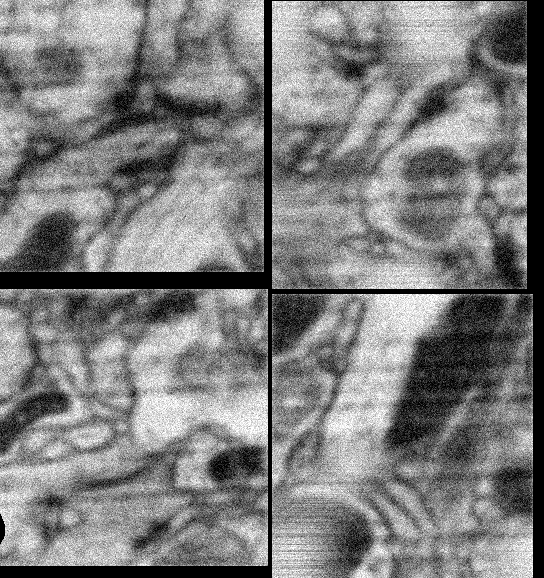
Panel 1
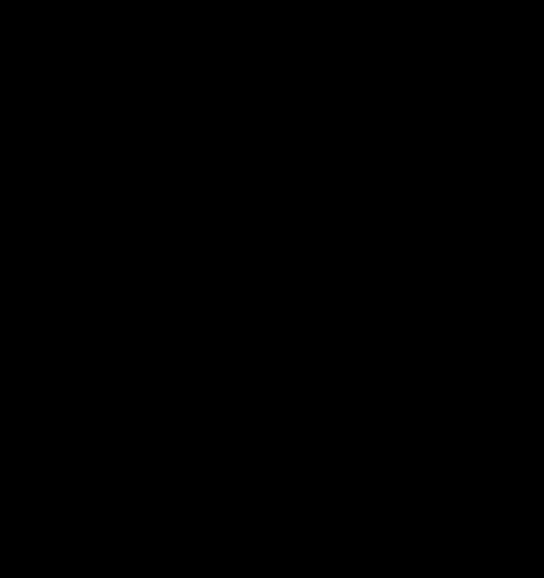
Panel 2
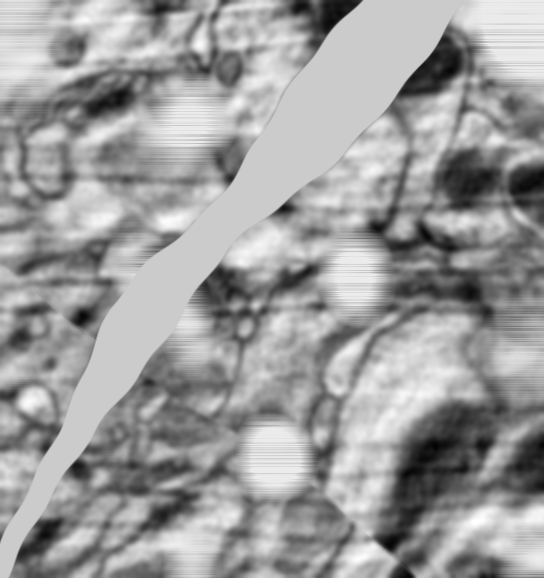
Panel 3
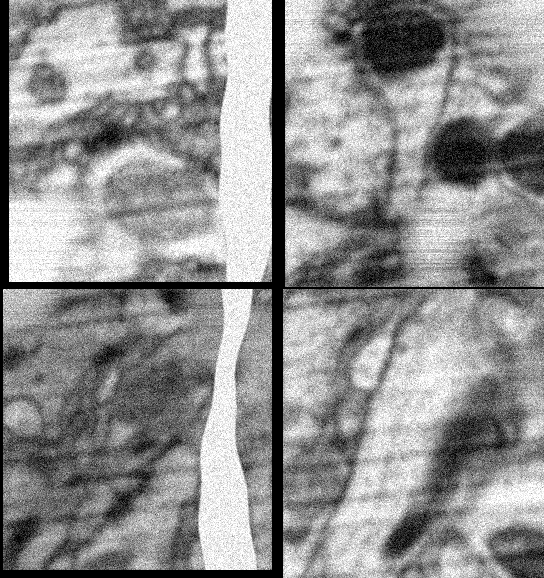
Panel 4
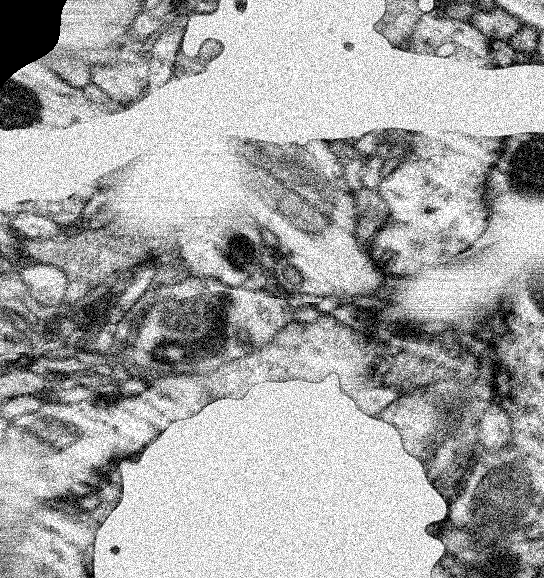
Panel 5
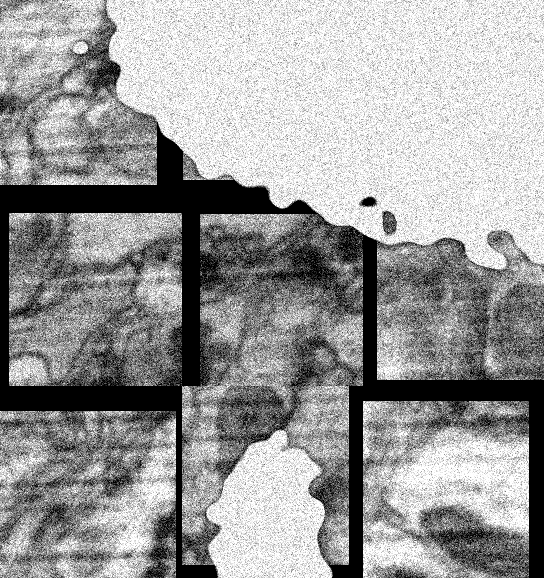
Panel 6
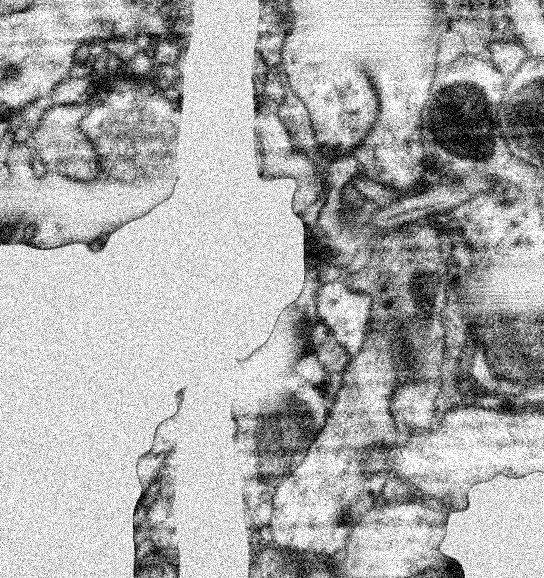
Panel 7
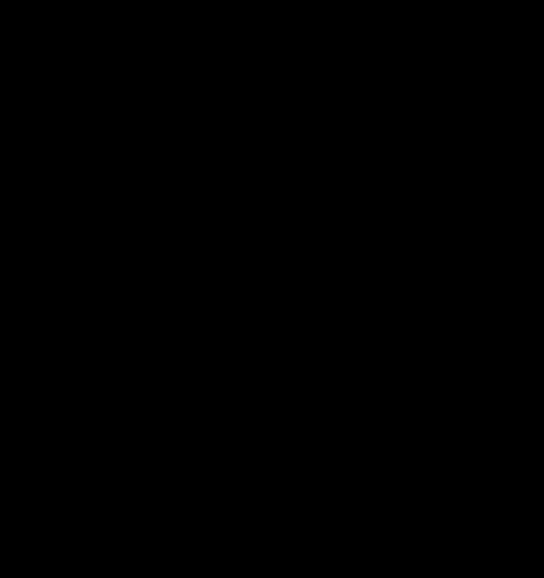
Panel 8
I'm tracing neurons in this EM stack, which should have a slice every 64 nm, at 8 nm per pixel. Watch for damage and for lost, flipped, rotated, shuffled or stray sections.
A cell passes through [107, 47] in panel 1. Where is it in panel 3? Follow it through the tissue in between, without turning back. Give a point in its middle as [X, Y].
[350, 157]

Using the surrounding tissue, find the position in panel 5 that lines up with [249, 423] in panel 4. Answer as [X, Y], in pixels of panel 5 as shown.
[234, 391]

